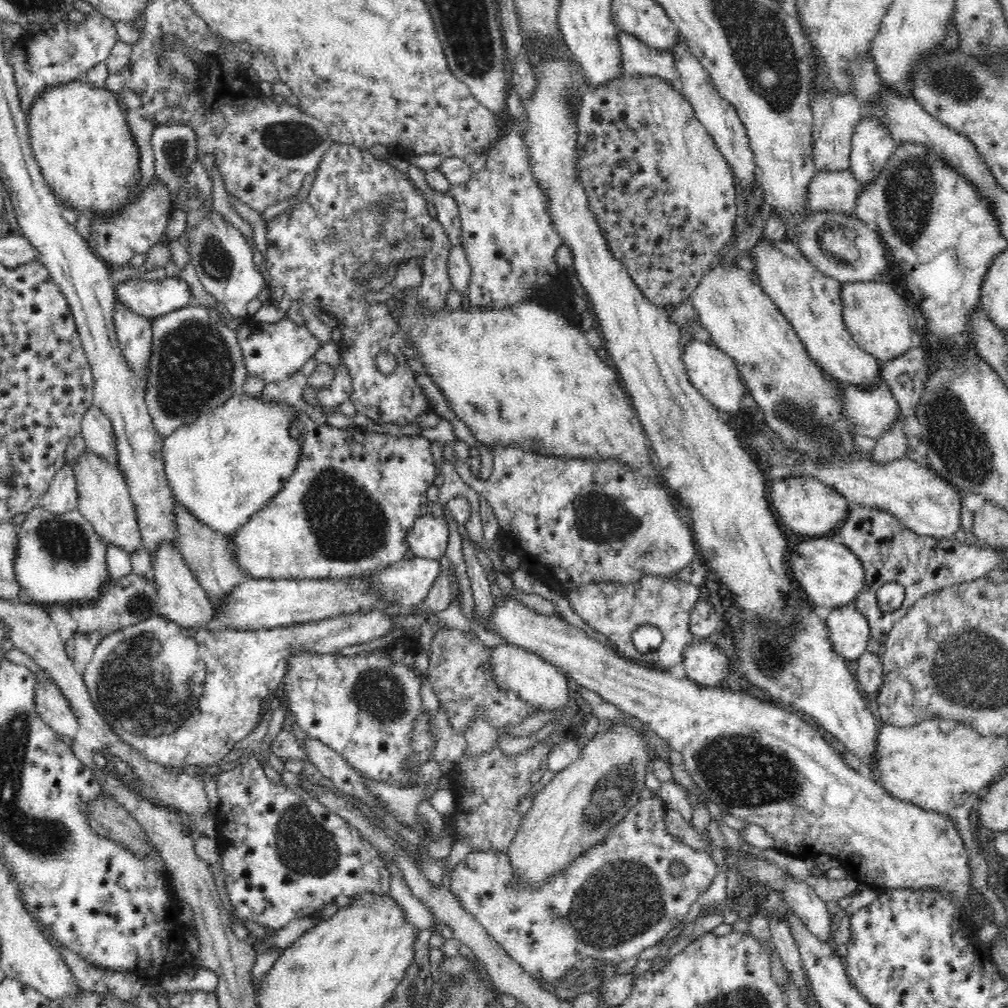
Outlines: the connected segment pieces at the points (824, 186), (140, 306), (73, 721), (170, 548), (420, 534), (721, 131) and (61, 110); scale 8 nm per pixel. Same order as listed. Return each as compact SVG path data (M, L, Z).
M851 169L816 171L807 194L809 206L819 215L827 212L855 214L856 199L861 191Z
M180 277L163 279L131 279L115 286L116 299L148 319L161 317L190 304L188 282Z
M38 674L41 686L35 689L35 707L37 716L51 728L60 741L71 745L75 740L79 722L60 687L50 679Z
M164 542L151 555L154 568L154 584L157 592L157 609L160 616L172 620L182 628L206 629L215 618L215 608L207 592L202 588L194 573L186 566L179 547L174 542Z
M428 512L419 516L407 534L409 549L415 556L439 560L445 555L450 530L445 519Z
M680 38L671 48L671 53L674 57L674 66L679 72L679 80L681 80L680 91L693 106L696 119L703 125L709 136L714 139L716 147L720 150L724 159L728 161L739 184L745 188L752 188L754 180L757 179L754 154L750 149L747 131L736 112L735 106L732 106L730 102L722 98L718 89L712 84L712 79L710 79L706 69L689 52L684 39Z
M85 78L58 83L46 89L31 104L29 140L42 175L59 200L59 204L88 209L92 215L119 213L129 205L131 196L140 192L139 183L133 184L136 172L140 173L140 155L128 120L122 117L115 94L106 86L98 87Z

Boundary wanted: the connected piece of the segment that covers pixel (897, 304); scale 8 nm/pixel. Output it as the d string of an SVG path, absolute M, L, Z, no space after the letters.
M880 280L845 282L842 283L840 296L843 319L854 342L880 362L899 357L915 345L912 326L916 313L892 289L892 285Z

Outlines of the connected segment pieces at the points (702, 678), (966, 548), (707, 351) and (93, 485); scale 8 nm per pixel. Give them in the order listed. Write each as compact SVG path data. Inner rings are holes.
M694 637L692 644L685 646L683 656L686 678L702 686L718 686L730 672L730 660L713 639Z
M850 506L847 517L837 526L833 535L846 545L862 562L865 585L852 603L869 623L871 638L885 645L894 624L904 618L914 602L927 594L961 582L970 582L990 574L1006 559L1000 551L981 549L974 544L950 538L936 539L906 528L891 512L879 508ZM886 582L899 582L904 586L906 598L898 610L884 613L877 604L876 590Z
M688 338L683 347L683 361L694 388L699 390L702 397L708 399L722 415L732 416L732 412L738 412L742 408L746 402L744 385L740 381L741 374L736 361L731 356L710 342Z
M85 450L72 460L75 482L78 482L78 509L81 515L108 544L119 545L130 554L139 549L142 539L139 533L138 517L131 500L127 482L118 467L98 454Z

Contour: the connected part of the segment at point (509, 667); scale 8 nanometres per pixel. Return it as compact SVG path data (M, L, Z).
M500 644L490 649L490 655L491 670L498 687L516 692L523 701L544 712L563 710L568 704L567 676L536 653L514 645Z

